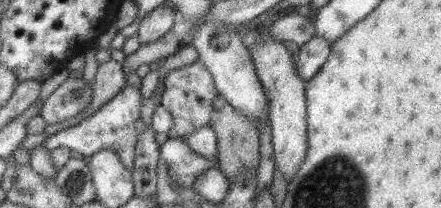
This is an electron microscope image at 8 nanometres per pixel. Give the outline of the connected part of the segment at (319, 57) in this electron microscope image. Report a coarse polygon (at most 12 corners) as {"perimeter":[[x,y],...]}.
{"perimeter":[[314,34],[299,46],[295,70],[306,81],[329,55],[327,39]]}

